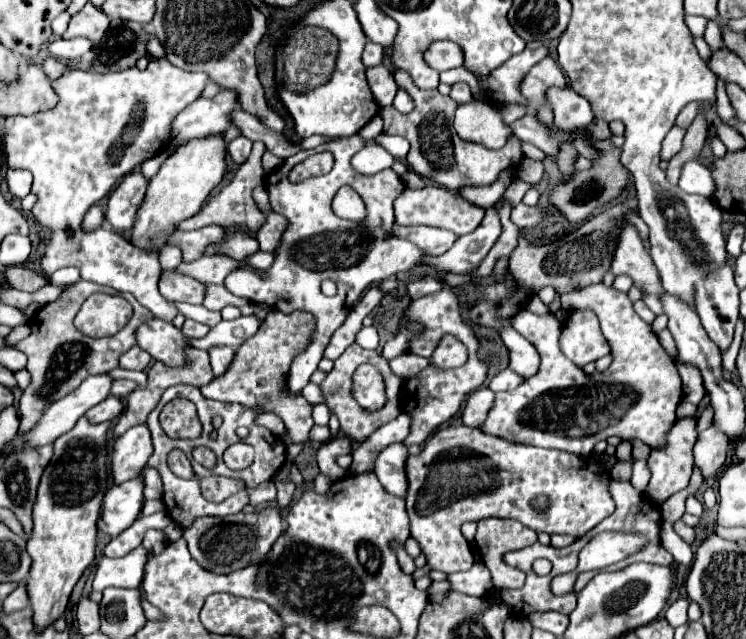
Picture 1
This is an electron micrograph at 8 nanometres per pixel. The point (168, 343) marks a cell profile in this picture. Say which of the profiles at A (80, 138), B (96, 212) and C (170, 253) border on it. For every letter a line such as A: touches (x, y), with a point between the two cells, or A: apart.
A: touches (162, 319)
B: apart
C: apart

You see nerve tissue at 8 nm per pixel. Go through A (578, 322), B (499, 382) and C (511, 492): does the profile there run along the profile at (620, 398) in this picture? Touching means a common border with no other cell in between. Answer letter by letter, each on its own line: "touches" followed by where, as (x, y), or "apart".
A: touches (599, 324)
B: touches (510, 389)
C: touches (532, 445)

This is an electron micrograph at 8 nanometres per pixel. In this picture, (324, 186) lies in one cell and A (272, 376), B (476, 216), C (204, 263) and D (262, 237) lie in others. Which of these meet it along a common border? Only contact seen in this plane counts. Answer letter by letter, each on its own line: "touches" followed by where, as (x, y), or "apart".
A: touches (303, 349)
B: touches (393, 205)
C: touches (228, 272)
D: touches (283, 229)

